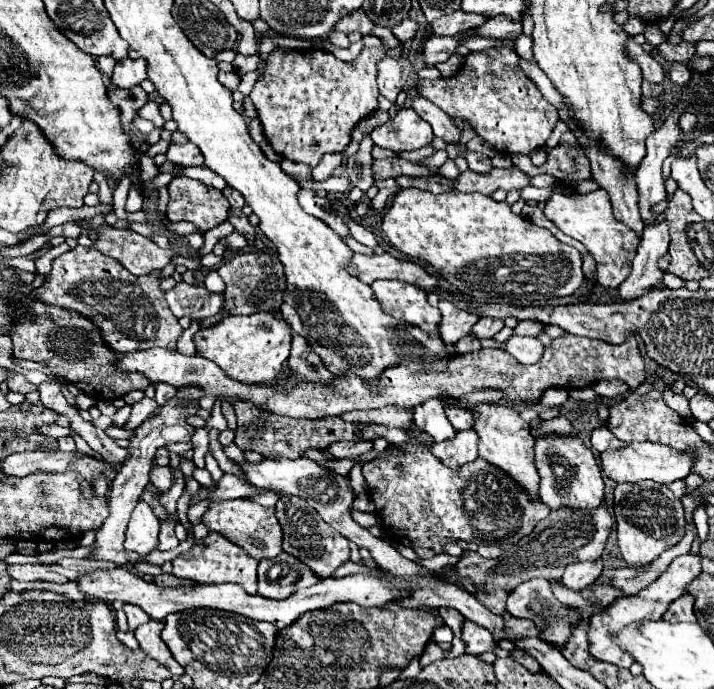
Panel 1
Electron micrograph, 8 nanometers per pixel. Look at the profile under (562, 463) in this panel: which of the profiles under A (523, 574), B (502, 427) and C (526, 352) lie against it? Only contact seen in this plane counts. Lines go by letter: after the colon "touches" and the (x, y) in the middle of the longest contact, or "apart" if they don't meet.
A: touches (578, 510)
B: touches (537, 469)
C: apart

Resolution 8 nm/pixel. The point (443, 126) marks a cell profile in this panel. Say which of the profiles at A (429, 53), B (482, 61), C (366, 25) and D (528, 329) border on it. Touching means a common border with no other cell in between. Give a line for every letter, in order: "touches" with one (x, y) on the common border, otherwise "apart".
A: apart
B: touches (433, 103)
C: apart
D: apart

